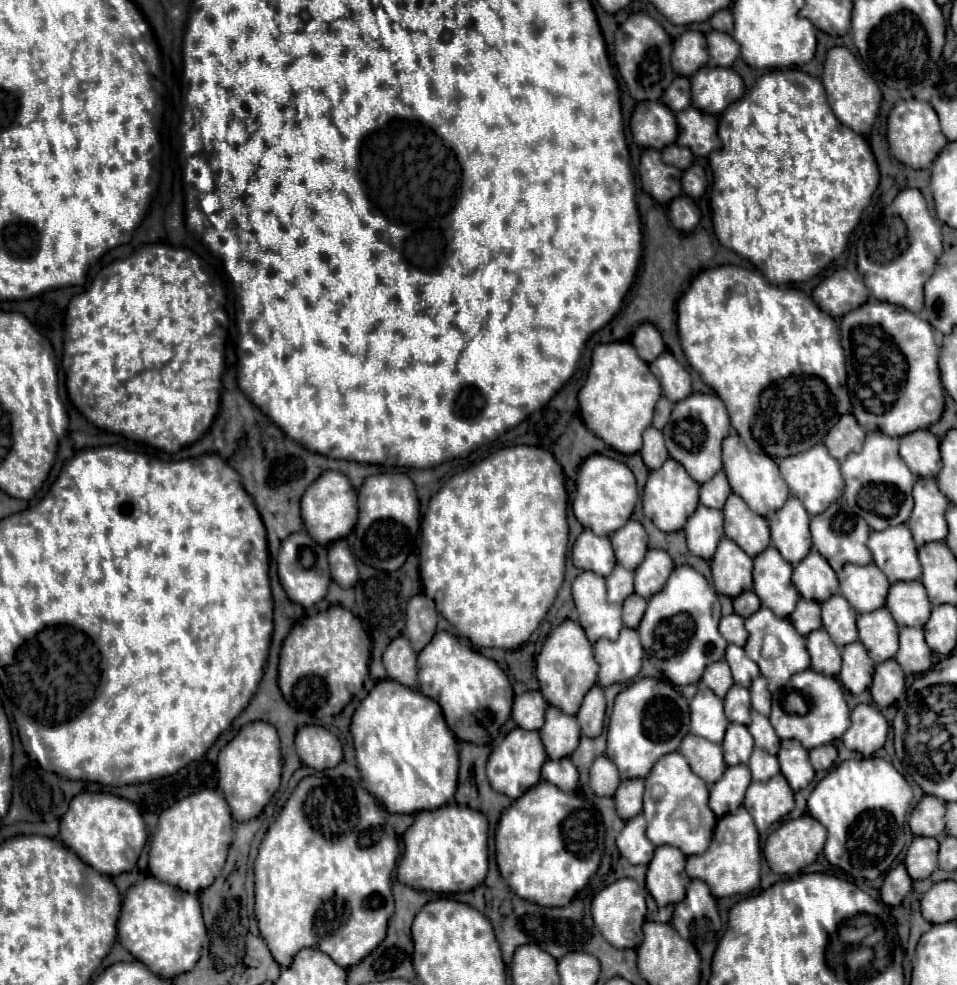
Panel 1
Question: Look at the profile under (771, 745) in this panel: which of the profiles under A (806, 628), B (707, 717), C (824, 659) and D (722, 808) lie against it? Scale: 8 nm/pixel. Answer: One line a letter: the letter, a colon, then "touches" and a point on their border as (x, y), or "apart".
A: apart
B: apart
C: apart
D: apart

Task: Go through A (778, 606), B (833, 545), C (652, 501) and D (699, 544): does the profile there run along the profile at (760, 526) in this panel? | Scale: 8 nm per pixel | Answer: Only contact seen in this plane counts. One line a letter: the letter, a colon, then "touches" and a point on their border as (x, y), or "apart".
A: touches (761, 551)
B: apart
C: apart
D: touches (723, 522)

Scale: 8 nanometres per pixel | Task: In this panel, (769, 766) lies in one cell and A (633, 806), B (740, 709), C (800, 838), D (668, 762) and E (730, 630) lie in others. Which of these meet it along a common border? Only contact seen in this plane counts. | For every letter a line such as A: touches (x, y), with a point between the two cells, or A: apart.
A: apart
B: apart
C: apart
D: apart
E: apart

